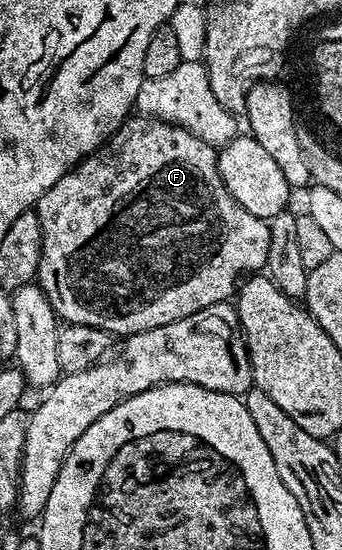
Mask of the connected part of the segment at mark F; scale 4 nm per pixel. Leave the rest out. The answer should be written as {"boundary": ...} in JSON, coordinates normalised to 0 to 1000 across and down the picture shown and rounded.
{"boundary":[[[383,211],[371,215],[368,224],[327,245],[319,255],[284,276],[263,282],[260,287],[243,287],[222,302],[208,302],[187,320],[175,320],[175,327],[164,327],[164,335],[152,335],[152,342],[140,342],[140,349],[129,349],[129,356],[117,356],[105,376],[105,387],[117,402],[123,402],[123,456],[117,458],[117,480],[111,482],[111,496],[105,500],[105,518],[126,527],[129,538],[149,553],[149,560],[178,580],[184,587],[211,591],[257,591],[275,598],[307,600],[325,609],[365,611],[374,607],[406,607],[409,604],[433,604],[433,596],[468,596],[480,589],[503,589],[503,582],[538,582],[538,575],[561,575],[573,567],[585,567],[596,560],[608,560],[620,553],[643,553],[646,549],[673,549],[687,540],[690,529],[702,515],[722,502],[743,502],[775,485],[784,473],[784,444],[789,442],[789,405],[760,393],[737,393],[737,385],[725,385],[725,378],[705,375],[667,349],[667,342],[655,335],[655,327],[637,311],[637,273],[596,255],[576,251],[553,236],[532,229],[518,229],[503,222],[491,222],[474,215],[430,211]]]}

